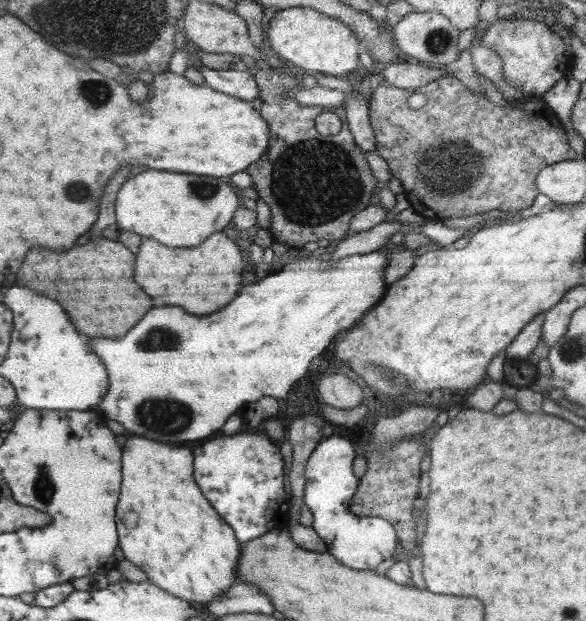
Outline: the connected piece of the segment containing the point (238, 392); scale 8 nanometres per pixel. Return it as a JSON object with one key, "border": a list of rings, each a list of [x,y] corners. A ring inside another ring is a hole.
{"border":[[[380,251],[336,261],[311,256],[297,258],[263,280],[247,284],[241,288],[235,302],[231,300],[221,312],[203,318],[187,314],[179,306],[151,308],[121,340],[95,338],[89,342],[104,362],[108,374],[109,390],[98,404],[97,412],[101,412],[104,419],[123,424],[122,430],[125,428],[149,440],[171,445],[215,434],[245,403],[257,402],[265,396],[279,399],[291,395],[295,382],[309,371],[313,358],[330,351],[335,336],[355,326],[359,318],[384,296],[386,260],[388,254]],[[155,328],[157,348],[151,342]]]}

